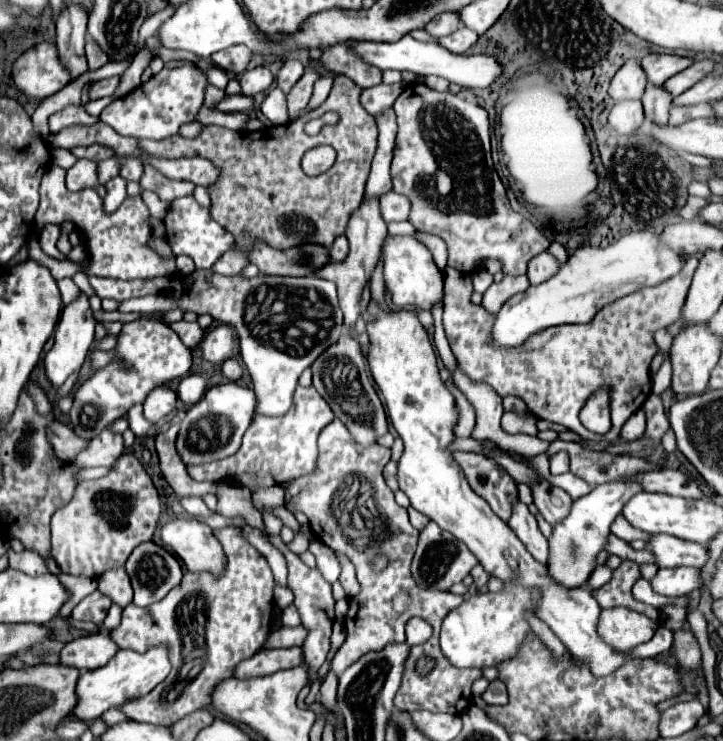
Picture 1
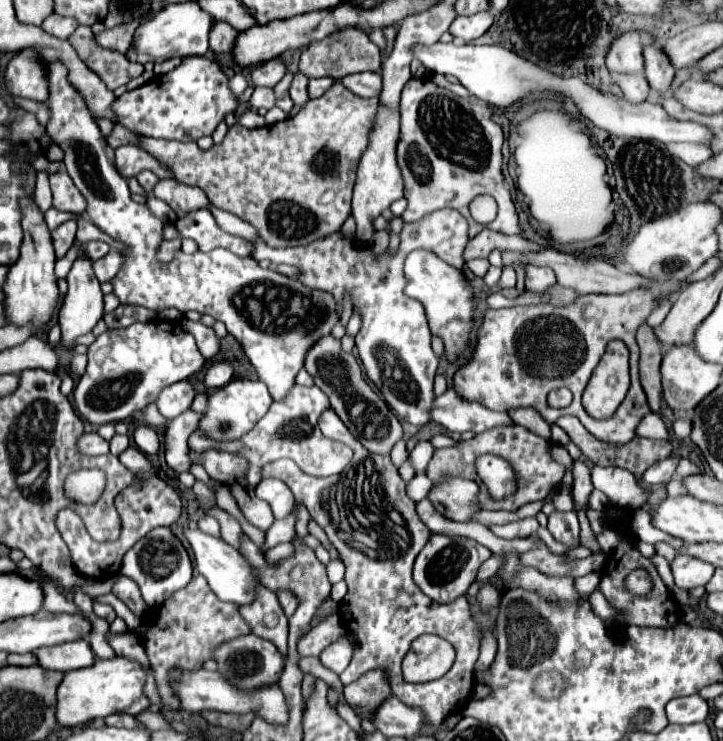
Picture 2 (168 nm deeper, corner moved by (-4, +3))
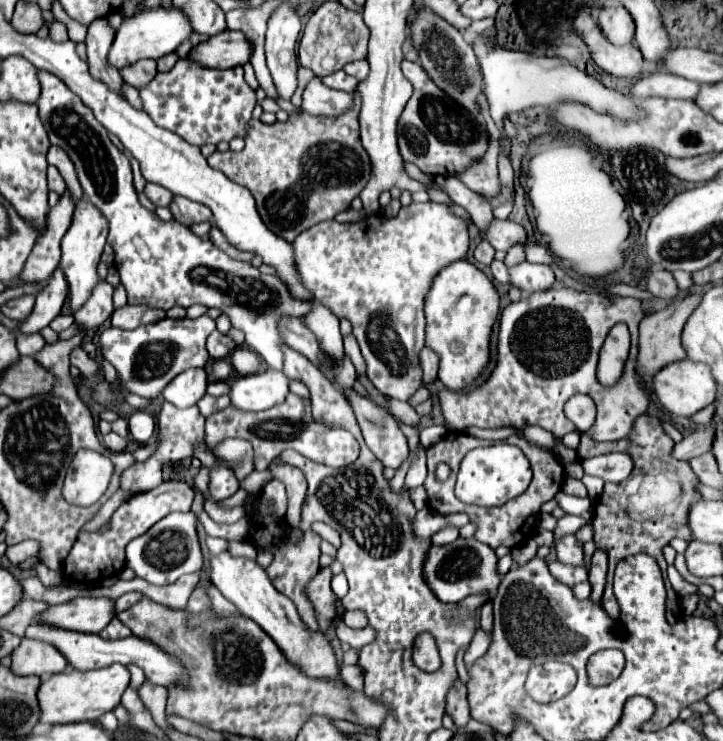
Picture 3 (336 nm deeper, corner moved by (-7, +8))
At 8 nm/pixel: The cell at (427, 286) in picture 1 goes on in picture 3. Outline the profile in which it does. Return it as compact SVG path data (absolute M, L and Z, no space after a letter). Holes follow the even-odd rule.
M460 260L446 266L426 296L426 346L438 354L438 378L450 390L470 388L490 362L490 334L498 320L500 294L474 264Z

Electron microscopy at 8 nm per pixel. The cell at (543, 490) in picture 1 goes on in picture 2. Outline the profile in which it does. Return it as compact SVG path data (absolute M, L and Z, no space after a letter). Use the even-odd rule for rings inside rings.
M553 511L549 515L549 531L551 535L567 545L577 545L579 543L579 521L575 511Z

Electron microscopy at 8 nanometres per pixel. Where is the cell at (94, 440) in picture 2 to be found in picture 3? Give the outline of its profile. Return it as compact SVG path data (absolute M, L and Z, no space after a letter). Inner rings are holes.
M114 432L106 434L102 440L104 440L104 446L110 448L112 452L124 452L126 446L128 446L128 438L120 438L120 436L114 434Z

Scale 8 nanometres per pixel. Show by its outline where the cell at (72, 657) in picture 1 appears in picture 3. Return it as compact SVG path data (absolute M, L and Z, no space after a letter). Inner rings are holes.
M22 638L20 646L10 654L10 670L16 676L50 676L66 668L64 656L50 644Z

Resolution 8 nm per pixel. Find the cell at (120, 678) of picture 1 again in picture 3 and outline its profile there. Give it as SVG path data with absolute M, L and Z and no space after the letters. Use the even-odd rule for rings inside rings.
M114 664L100 670L76 672L72 668L52 674L48 680L40 682L38 702L40 702L40 722L44 724L70 724L70 722L94 722L104 712L110 712L120 704L122 692L130 684L130 672L122 664Z

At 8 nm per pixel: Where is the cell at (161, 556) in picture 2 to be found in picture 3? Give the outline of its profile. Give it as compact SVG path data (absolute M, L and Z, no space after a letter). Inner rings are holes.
M192 512L182 514L168 514L168 518L162 518L148 534L132 540L126 546L126 566L136 572L138 578L144 578L150 584L164 586L174 584L182 574L190 574L202 568L202 550L198 542L198 530L196 530L196 516Z

